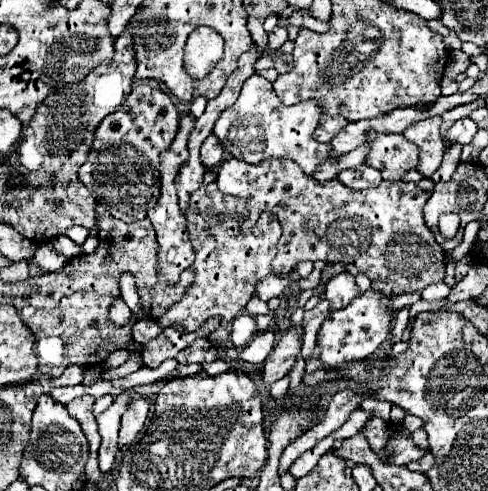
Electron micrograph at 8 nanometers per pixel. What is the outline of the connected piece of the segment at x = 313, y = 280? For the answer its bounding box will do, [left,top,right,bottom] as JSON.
[298,261,326,289]

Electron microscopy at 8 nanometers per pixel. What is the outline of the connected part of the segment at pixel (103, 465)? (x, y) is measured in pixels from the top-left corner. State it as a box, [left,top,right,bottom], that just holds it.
[96,391,132,473]

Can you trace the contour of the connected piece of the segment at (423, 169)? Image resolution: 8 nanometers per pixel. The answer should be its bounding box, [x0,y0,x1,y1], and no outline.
[404,117,444,177]

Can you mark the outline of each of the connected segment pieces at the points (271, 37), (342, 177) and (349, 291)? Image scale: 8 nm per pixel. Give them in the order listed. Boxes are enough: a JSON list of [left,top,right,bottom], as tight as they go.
[[262,27,288,55],[338,165,382,189],[324,273,360,311]]

